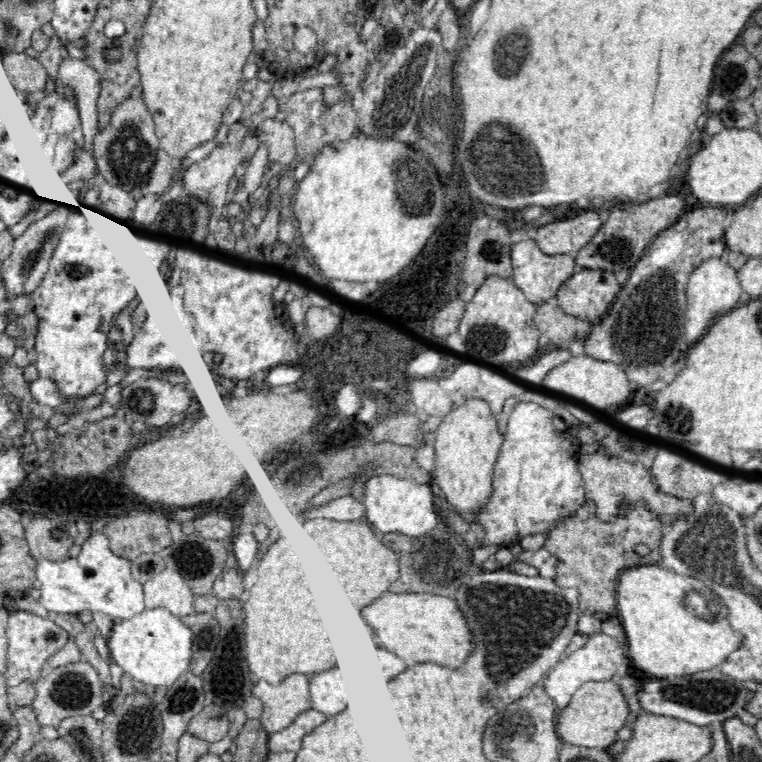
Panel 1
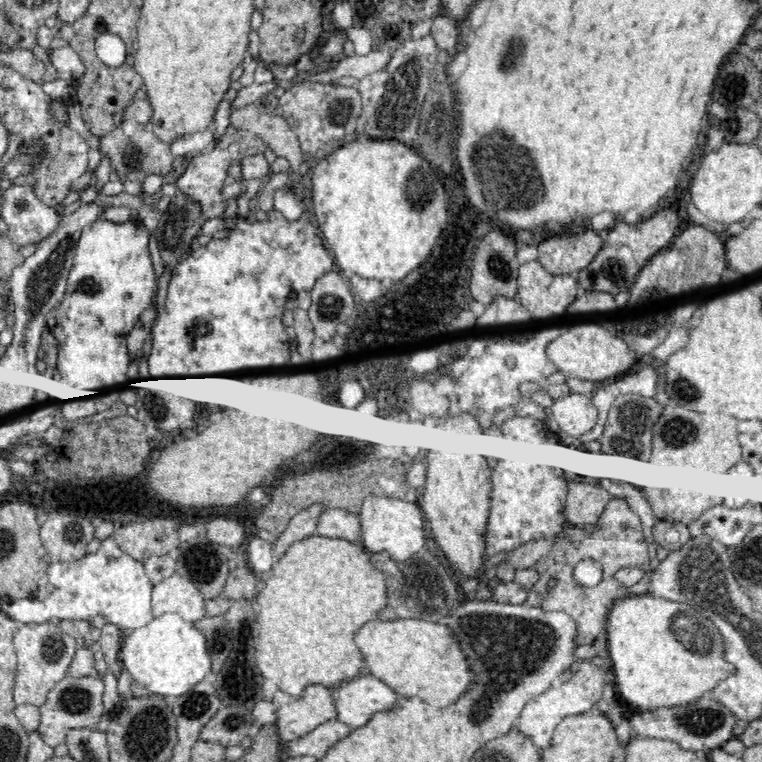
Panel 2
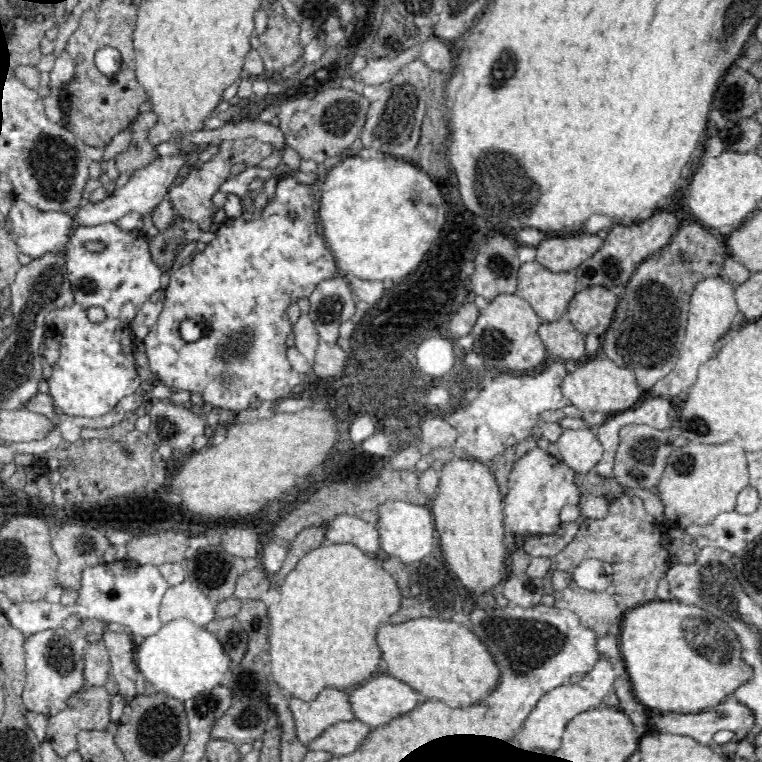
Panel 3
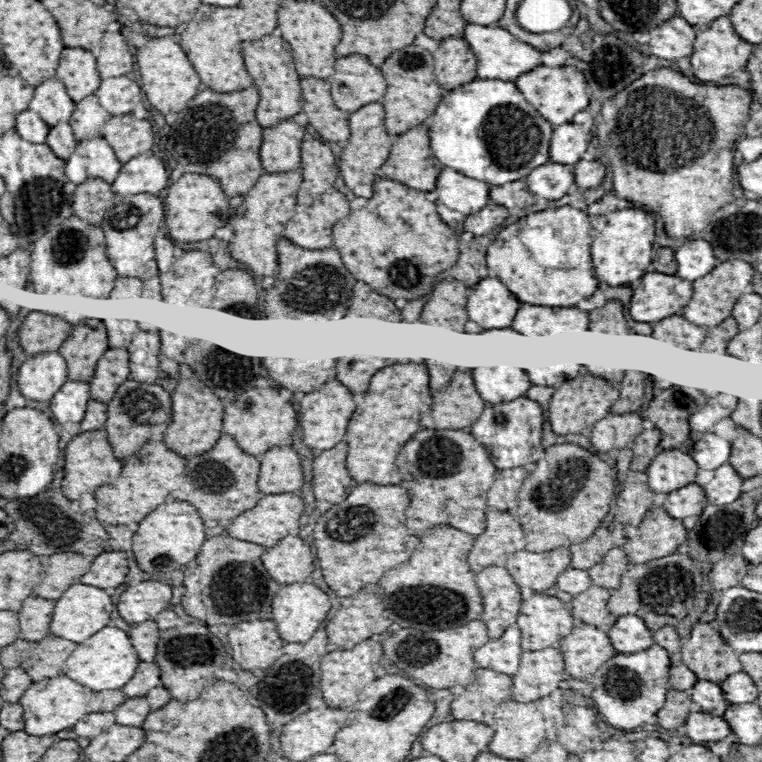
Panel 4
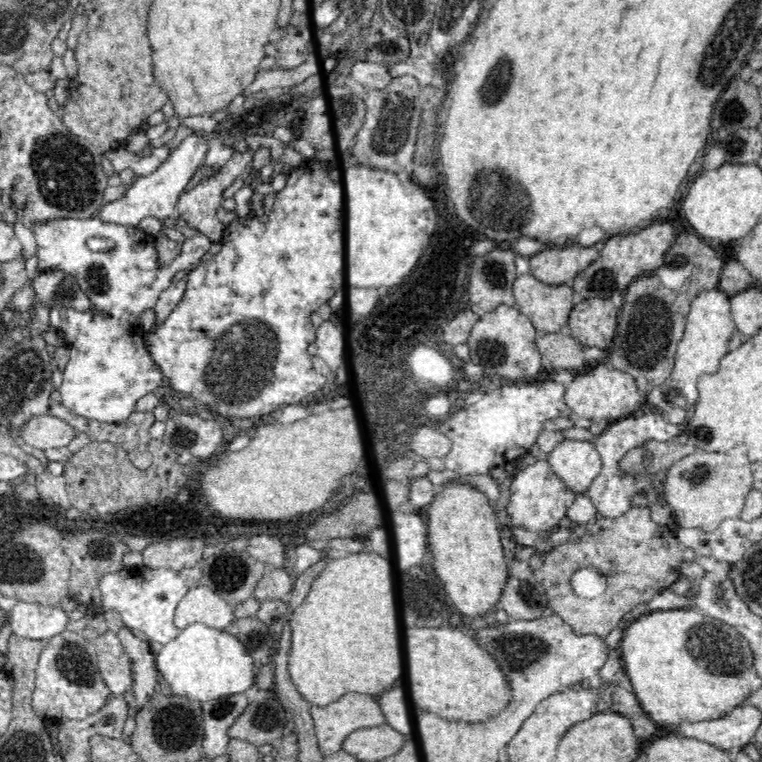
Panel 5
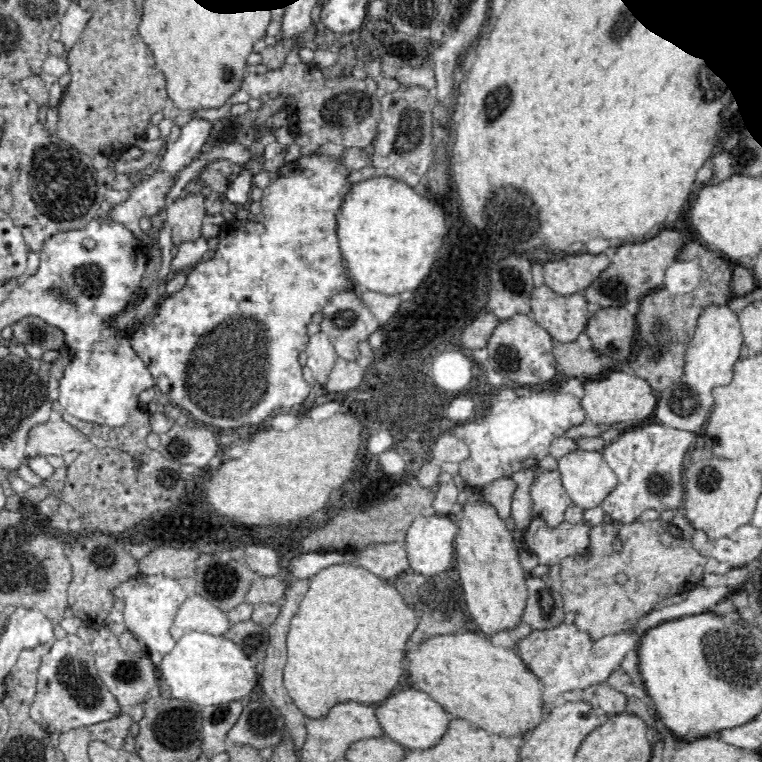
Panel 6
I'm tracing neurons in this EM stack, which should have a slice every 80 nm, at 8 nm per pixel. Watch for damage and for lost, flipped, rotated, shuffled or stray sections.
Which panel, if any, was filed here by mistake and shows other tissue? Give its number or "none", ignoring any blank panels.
4

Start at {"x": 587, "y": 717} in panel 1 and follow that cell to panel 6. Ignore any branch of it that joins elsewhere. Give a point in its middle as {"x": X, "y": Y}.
{"x": 608, "y": 756}

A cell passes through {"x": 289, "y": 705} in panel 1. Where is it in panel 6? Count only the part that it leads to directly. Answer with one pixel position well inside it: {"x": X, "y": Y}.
{"x": 346, "y": 722}

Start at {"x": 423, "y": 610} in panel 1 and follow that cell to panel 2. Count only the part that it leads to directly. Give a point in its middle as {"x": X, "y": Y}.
{"x": 419, "y": 659}

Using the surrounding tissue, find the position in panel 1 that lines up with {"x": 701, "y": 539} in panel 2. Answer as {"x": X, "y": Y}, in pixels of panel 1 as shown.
{"x": 717, "y": 520}

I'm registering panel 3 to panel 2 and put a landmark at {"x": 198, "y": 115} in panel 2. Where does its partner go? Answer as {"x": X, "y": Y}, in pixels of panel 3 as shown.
{"x": 194, "y": 120}

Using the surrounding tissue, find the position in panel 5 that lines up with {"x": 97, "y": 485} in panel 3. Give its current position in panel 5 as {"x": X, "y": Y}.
{"x": 103, "y": 484}

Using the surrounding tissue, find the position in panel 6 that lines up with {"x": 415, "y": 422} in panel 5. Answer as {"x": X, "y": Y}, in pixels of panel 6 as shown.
{"x": 430, "y": 420}

